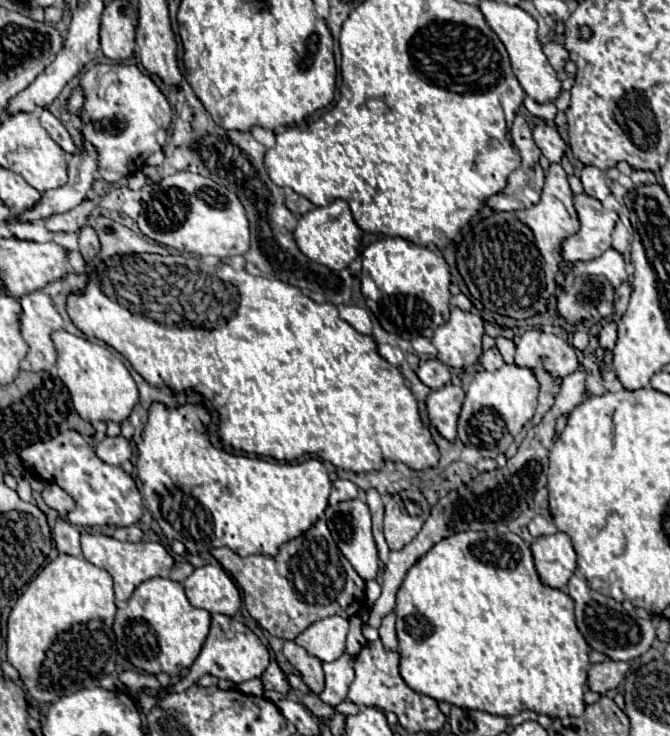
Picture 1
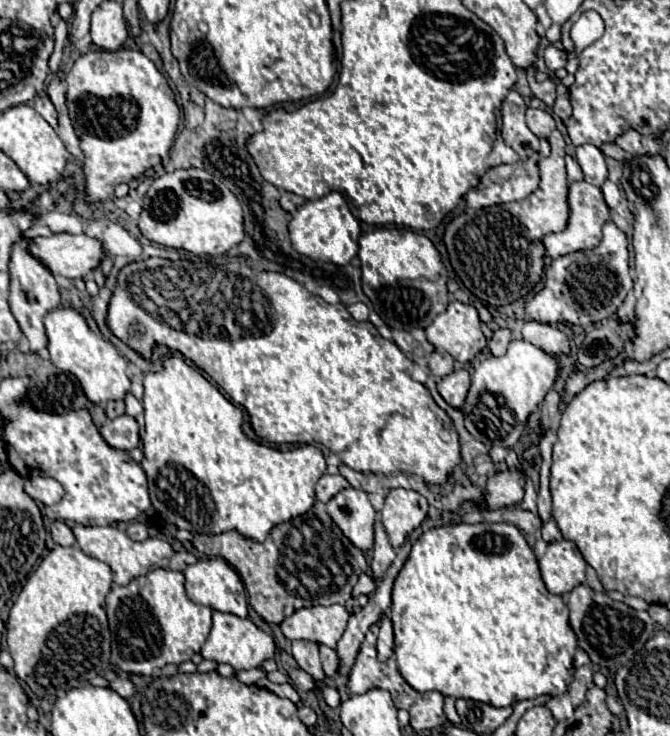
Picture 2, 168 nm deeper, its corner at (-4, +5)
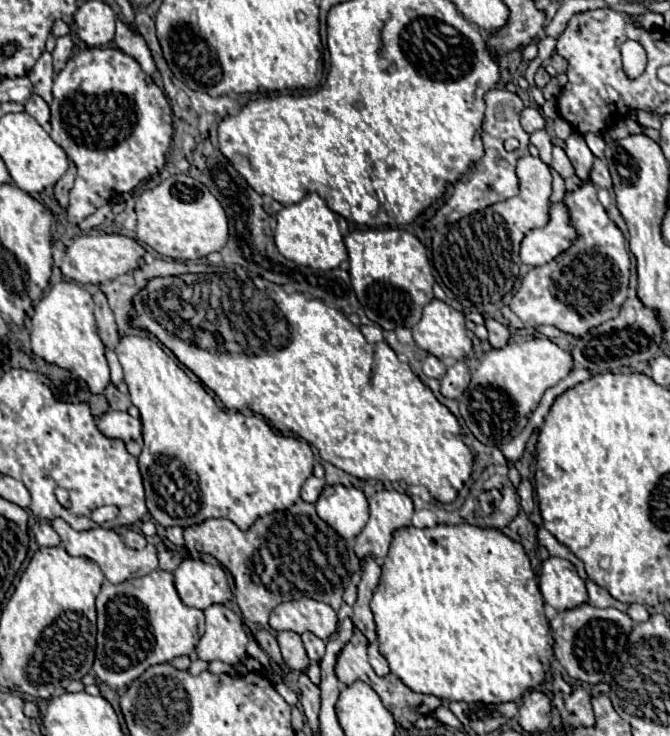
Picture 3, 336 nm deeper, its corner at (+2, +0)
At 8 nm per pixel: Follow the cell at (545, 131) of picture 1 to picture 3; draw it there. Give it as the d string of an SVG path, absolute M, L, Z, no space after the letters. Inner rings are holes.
M528 106L528 108L524 108L524 110L520 112L520 124L522 124L522 128L524 128L528 134L532 134L532 132L544 128L544 118L542 118L542 114L540 114L538 108Z

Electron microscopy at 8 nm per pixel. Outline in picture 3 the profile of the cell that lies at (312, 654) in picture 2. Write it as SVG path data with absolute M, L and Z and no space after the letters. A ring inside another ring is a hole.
M278 632L276 640L278 640L284 662L294 670L304 672L308 668L310 660L304 652L304 644L302 644L300 634L296 634L296 632Z

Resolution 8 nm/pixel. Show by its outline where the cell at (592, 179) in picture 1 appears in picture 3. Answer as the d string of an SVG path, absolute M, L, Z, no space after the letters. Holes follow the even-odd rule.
M572 134L566 138L566 154L570 158L570 162L574 164L576 168L576 176L580 180L586 180L588 178L588 172L592 168L592 162L594 162L594 154L588 150L584 138L580 134Z

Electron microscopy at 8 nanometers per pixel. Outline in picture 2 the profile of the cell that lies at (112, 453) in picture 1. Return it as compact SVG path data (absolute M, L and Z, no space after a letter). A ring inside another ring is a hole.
M120 415L112 421L106 421L100 427L100 435L104 437L104 441L120 451L130 451L134 447L140 445L140 437L138 437L138 423L128 417L128 415Z

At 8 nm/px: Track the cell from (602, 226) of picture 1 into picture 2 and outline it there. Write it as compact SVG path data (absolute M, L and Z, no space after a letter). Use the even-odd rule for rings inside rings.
M578 181L578 183L570 183L570 191L568 191L568 203L570 203L570 221L568 227L560 233L552 233L544 237L544 247L546 247L546 255L548 257L560 257L560 255L568 255L574 251L586 251L586 249L594 249L600 239L602 239L602 227L606 225L606 221L610 221L610 209L604 203L602 191L586 181Z

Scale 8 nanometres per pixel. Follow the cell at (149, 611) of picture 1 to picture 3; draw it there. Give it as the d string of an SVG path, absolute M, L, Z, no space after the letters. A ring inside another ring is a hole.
M154 570L142 578L130 578L120 584L104 580L96 598L98 634L94 674L110 688L126 688L146 668L172 662L176 656L188 656L196 650L202 636L204 612L186 606L176 588L174 576L166 570Z

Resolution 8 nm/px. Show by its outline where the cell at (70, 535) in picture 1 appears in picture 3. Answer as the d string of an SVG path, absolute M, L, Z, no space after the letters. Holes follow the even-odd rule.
M38 520L34 526L32 526L32 532L34 532L34 538L40 546L60 546L60 538L58 534L52 530L52 526L44 520Z

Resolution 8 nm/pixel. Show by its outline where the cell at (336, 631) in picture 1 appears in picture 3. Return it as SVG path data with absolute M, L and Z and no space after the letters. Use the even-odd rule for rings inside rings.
M290 600L278 604L270 614L270 626L280 630L292 632L314 632L318 638L328 640L328 636L336 630L336 612L318 600Z

